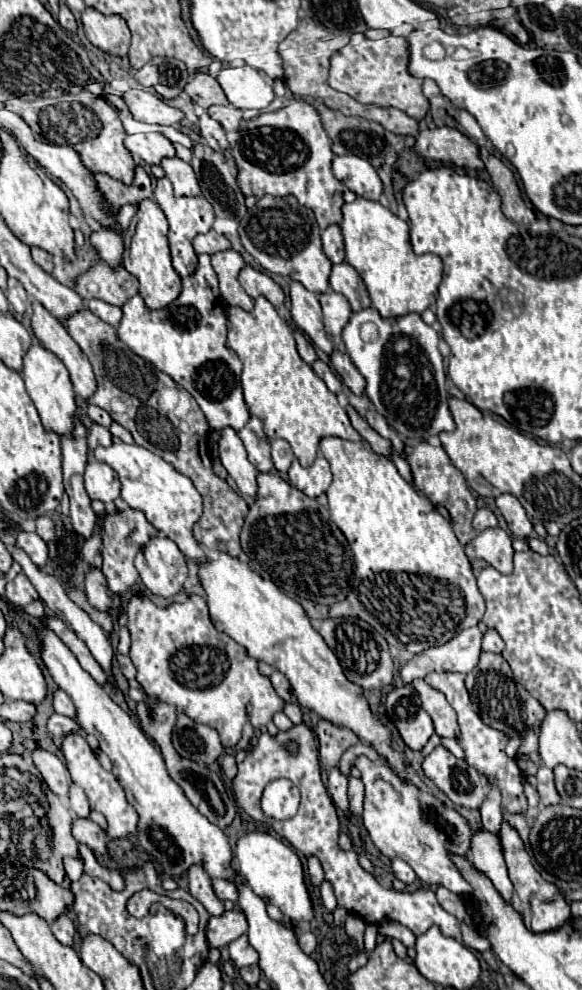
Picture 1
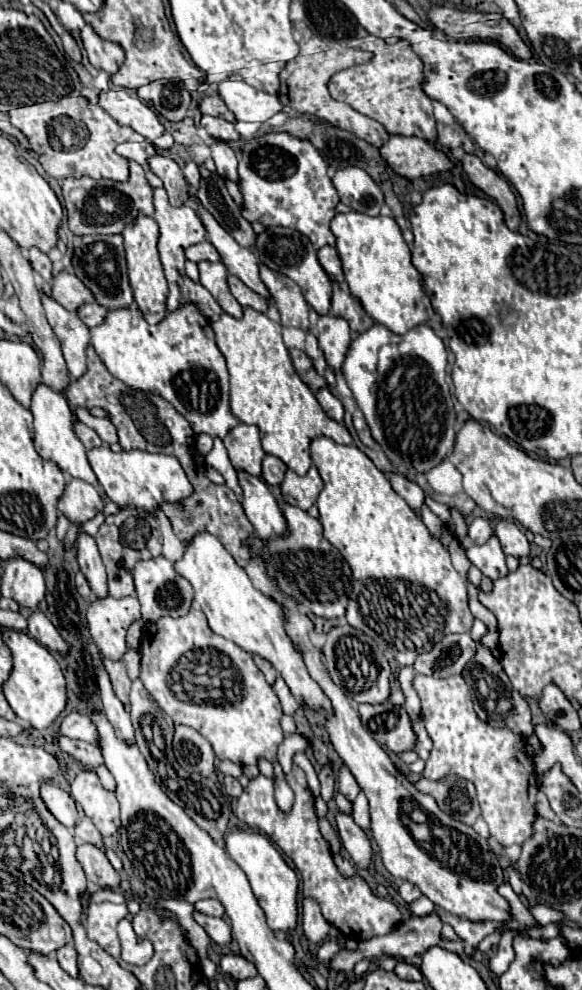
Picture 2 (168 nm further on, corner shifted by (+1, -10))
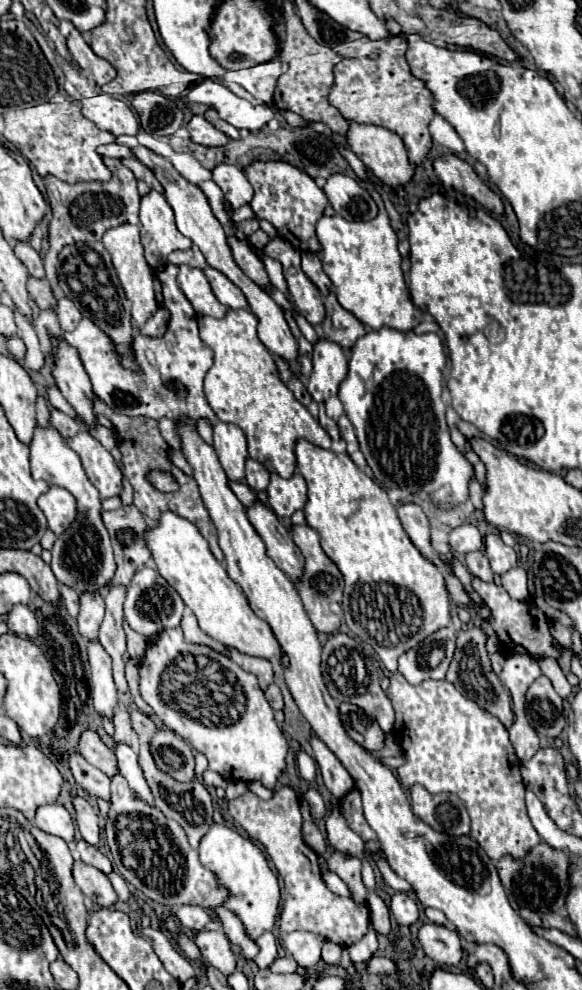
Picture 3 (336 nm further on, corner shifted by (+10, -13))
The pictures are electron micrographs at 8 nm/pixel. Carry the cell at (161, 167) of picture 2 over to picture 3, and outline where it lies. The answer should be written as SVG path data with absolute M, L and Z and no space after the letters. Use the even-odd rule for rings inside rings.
M128 158L128 160L122 160L122 164L124 164L124 166L128 166L128 168L134 172L134 176L136 176L138 180L144 180L152 190L156 190L156 192L164 194L164 188L162 188L162 184L156 180L154 172L152 172L148 166L140 164L140 160L136 160L136 158Z

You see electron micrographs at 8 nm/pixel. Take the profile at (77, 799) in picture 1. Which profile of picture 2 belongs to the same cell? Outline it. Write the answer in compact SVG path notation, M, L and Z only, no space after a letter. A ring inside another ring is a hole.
M83 817L83 819L77 823L75 835L77 835L79 843L91 843L91 845L95 845L95 847L99 847L99 849L105 849L101 833L97 833L97 827L95 827L87 817Z

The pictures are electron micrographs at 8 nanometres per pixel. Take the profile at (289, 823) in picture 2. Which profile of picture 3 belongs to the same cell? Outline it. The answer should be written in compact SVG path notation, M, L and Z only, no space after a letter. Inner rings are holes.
M282 786L268 802L262 802L248 790L242 796L228 802L228 814L234 818L238 826L242 826L248 832L252 840L258 840L266 848L278 874L284 880L288 896L284 900L284 910L280 914L282 932L308 930L340 946L352 946L364 936L364 932L368 932L370 924L368 906L356 904L356 900L352 898L340 898L332 894L324 884L318 854L312 848L308 848L302 838L300 800L292 786Z

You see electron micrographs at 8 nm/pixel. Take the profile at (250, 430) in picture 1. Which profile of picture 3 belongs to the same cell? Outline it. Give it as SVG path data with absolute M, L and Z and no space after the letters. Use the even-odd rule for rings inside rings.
M216 422L214 450L222 458L222 468L230 480L244 480L244 464L248 458L248 444L244 432L236 424Z

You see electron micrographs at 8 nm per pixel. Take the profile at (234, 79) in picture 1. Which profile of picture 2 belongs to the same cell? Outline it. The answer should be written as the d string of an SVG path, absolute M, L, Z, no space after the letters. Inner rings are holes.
M233 79L221 81L219 95L229 107L229 111L237 117L237 121L265 123L269 117L283 111L283 105L277 99L277 95L257 91L245 81L233 81Z

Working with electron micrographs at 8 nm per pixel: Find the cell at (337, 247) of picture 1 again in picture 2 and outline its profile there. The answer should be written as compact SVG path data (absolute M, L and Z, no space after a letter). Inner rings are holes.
M321 247L317 251L317 259L321 263L321 267L325 269L325 273L329 275L331 281L337 281L341 283L343 281L343 269L341 269L341 261L339 261L339 255L333 247Z

